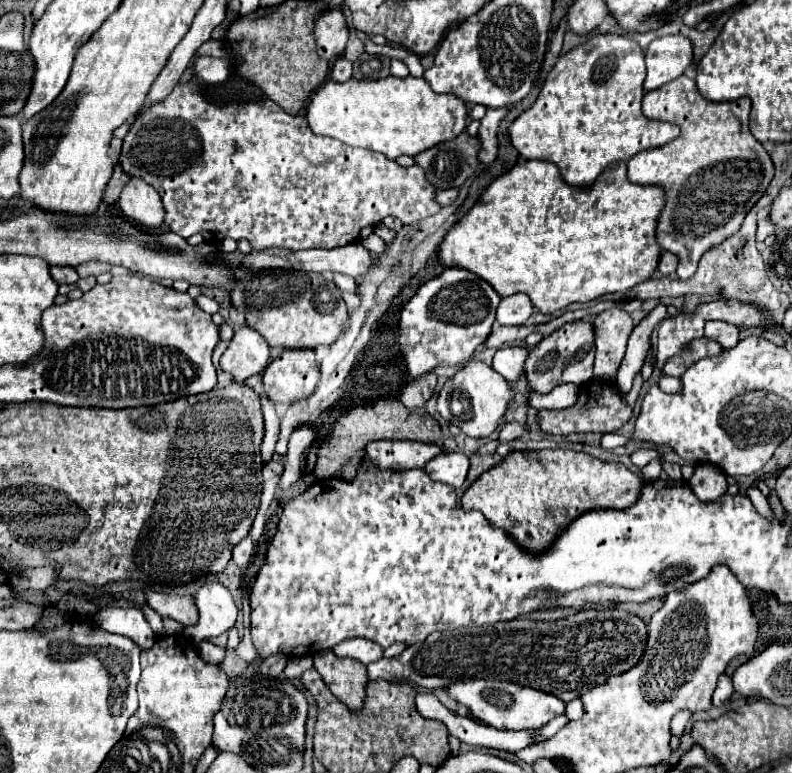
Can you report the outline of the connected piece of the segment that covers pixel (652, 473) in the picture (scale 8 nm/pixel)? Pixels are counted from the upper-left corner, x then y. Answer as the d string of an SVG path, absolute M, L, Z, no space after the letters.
M659 459L651 461L649 465L645 465L645 467L641 469L641 477L643 477L645 481L653 481L653 479L657 479L659 473L661 473L661 461L659 461Z

